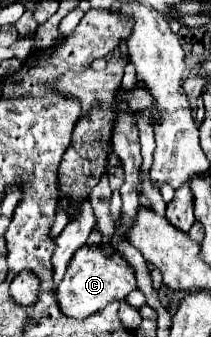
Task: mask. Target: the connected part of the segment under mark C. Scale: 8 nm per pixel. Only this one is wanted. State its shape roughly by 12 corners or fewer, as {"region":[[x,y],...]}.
{"region":[[101,247],[75,253],[57,303],[85,319],[137,289],[135,269]]}

